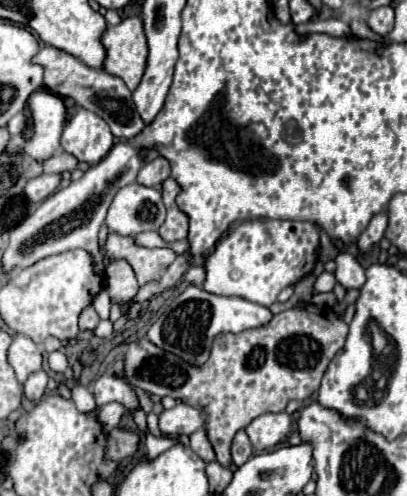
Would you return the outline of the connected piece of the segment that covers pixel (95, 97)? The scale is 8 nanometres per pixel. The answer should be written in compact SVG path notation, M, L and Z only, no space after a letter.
M46 46L40 50L40 54L36 56L36 64L44 66L44 86L50 92L54 92L58 96L70 96L76 100L78 106L100 114L100 118L104 118L108 122L110 132L116 138L128 140L142 132L144 120L136 112L136 106L132 102L132 92L126 88L126 84L120 78L106 74L104 70L92 70L90 66L82 64L78 58L66 54L58 48L52 48L52 46Z

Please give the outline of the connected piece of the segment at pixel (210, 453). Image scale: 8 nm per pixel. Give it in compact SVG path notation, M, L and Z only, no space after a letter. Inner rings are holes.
M196 430L196 432L190 436L190 448L192 448L204 462L216 460L214 450L212 450L212 444L208 442L206 430Z

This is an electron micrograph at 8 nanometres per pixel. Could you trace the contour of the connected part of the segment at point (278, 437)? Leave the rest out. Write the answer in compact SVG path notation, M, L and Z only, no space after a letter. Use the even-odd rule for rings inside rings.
M278 412L278 414L262 414L258 418L254 418L248 426L246 426L246 434L250 436L252 448L256 452L268 450L276 444L280 444L292 426L292 416L286 412Z

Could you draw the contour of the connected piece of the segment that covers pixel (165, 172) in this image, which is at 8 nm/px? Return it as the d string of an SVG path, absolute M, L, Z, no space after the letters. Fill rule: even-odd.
M154 158L152 162L146 162L142 170L138 172L138 184L142 186L158 186L170 176L170 166L166 158Z

